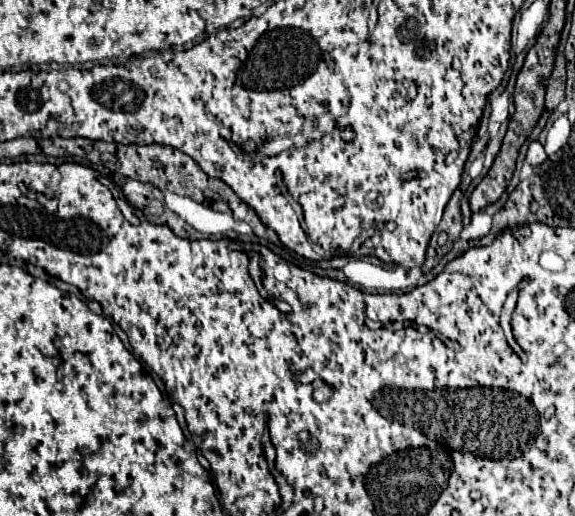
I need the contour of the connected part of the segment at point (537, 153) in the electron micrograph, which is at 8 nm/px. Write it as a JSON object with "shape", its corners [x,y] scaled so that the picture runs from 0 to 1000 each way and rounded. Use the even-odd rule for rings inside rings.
{"shape":[[[925,273],[925,277],[922,277],[915,312],[918,312],[925,324],[936,324],[939,316],[950,312],[950,293],[946,293],[946,285],[943,285],[936,273]]]}

